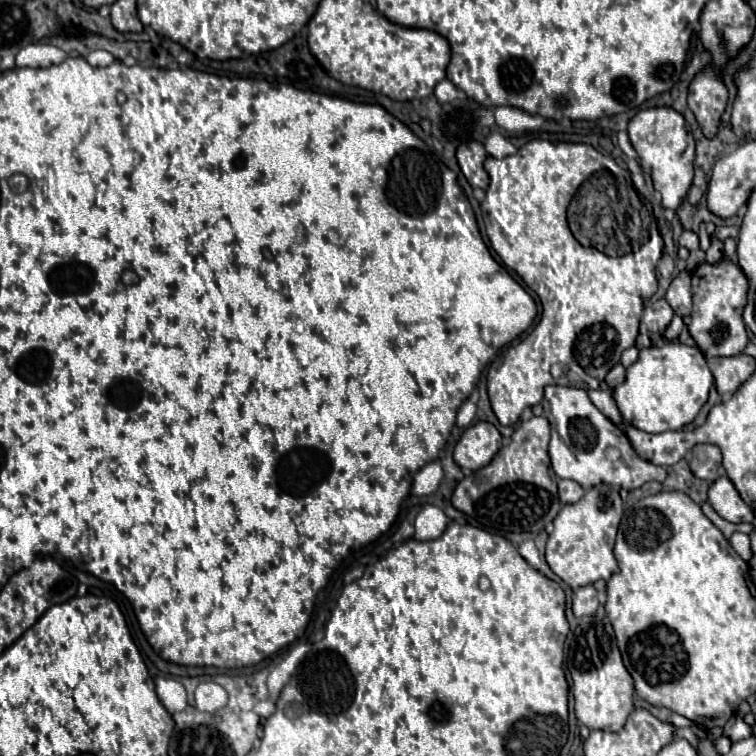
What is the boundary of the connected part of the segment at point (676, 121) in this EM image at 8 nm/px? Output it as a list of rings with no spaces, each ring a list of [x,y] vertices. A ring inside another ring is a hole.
[[[651,107],[639,111],[627,125],[633,149],[639,155],[639,163],[645,173],[651,175],[655,191],[663,197],[665,209],[677,209],[693,183],[693,161],[683,159],[687,145],[685,117],[671,107]]]

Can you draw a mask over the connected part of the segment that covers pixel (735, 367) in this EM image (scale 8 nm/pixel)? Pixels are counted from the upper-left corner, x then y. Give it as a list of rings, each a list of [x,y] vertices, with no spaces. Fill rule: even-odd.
[[[745,353],[733,357],[713,357],[707,359],[707,365],[721,395],[731,395],[733,391],[737,391],[737,387],[745,383],[745,379],[749,379],[749,375],[755,371],[755,359]]]

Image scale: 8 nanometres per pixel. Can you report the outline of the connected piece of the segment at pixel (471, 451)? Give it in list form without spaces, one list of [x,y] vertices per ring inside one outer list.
[[[487,421],[471,425],[455,445],[455,463],[459,467],[477,471],[485,467],[501,449],[501,433]]]

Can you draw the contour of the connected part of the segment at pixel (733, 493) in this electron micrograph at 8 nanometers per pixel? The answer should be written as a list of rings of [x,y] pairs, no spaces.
[[[721,477],[711,483],[709,503],[723,519],[731,523],[745,523],[745,521],[755,519],[753,509],[741,499],[741,495],[737,493],[737,489],[727,477]]]

